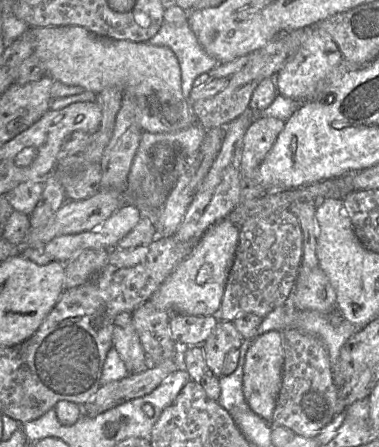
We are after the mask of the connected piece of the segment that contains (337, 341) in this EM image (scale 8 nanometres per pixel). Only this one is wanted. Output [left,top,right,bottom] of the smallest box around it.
[256,298,359,383]

